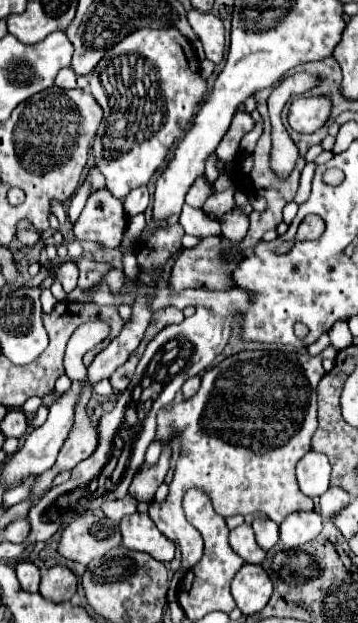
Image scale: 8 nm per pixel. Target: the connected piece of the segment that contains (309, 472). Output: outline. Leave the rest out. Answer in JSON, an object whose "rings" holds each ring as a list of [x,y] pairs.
{"rings":[[[310,451],[296,465],[296,477],[300,491],[308,497],[320,497],[328,489],[330,481],[330,463],[324,453]]]}

